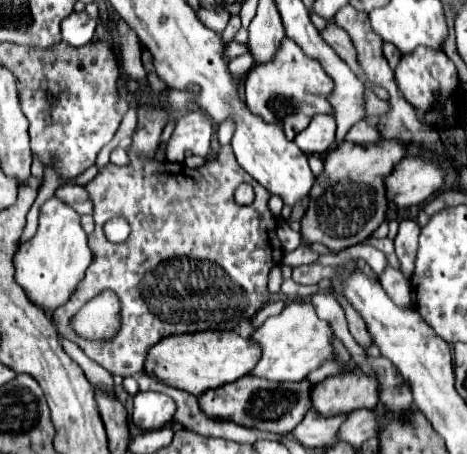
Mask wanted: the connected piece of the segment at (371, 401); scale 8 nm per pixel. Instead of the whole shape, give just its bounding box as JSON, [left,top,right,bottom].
[313,369,379,417]

